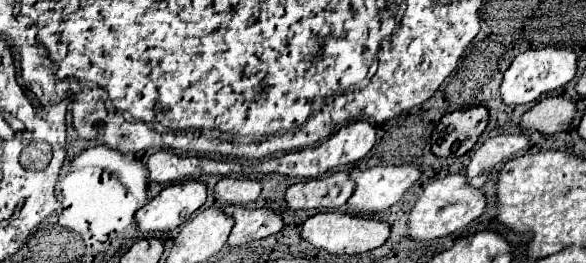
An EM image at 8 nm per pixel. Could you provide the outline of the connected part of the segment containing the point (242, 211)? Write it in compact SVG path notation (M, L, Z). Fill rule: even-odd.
M227 206L225 214L235 218L233 232L229 236L231 246L247 244L253 240L267 238L283 230L283 218L269 208L245 208L245 206Z

